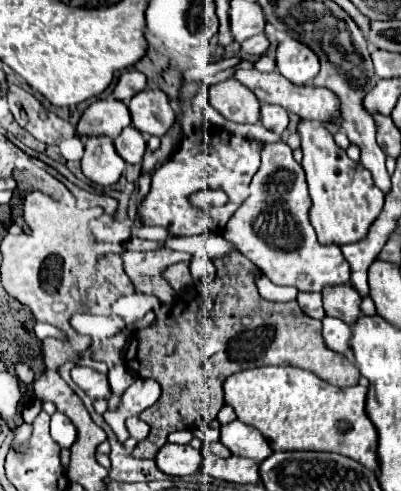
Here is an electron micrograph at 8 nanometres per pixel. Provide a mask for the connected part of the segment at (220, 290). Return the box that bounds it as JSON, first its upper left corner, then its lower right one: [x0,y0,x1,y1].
[126,252,360,458]

